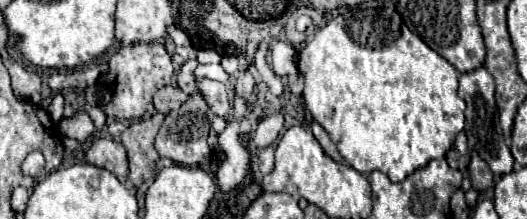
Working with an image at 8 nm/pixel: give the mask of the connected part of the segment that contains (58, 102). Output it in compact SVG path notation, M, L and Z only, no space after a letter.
M56 94L56 96L52 98L50 106L48 106L48 114L50 114L50 118L52 118L54 122L60 122L62 110L64 110L64 98L62 98L60 94Z

